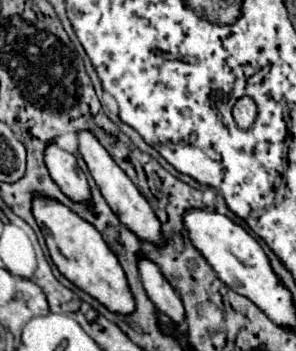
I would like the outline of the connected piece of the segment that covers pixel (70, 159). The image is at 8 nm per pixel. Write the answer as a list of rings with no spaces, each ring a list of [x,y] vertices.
[[[48,141],[44,151],[44,163],[50,171],[50,177],[56,181],[56,185],[62,189],[64,195],[68,195],[72,201],[88,201],[90,199],[90,187],[84,177],[84,173],[78,167],[78,161],[72,153],[60,149],[56,141]]]

